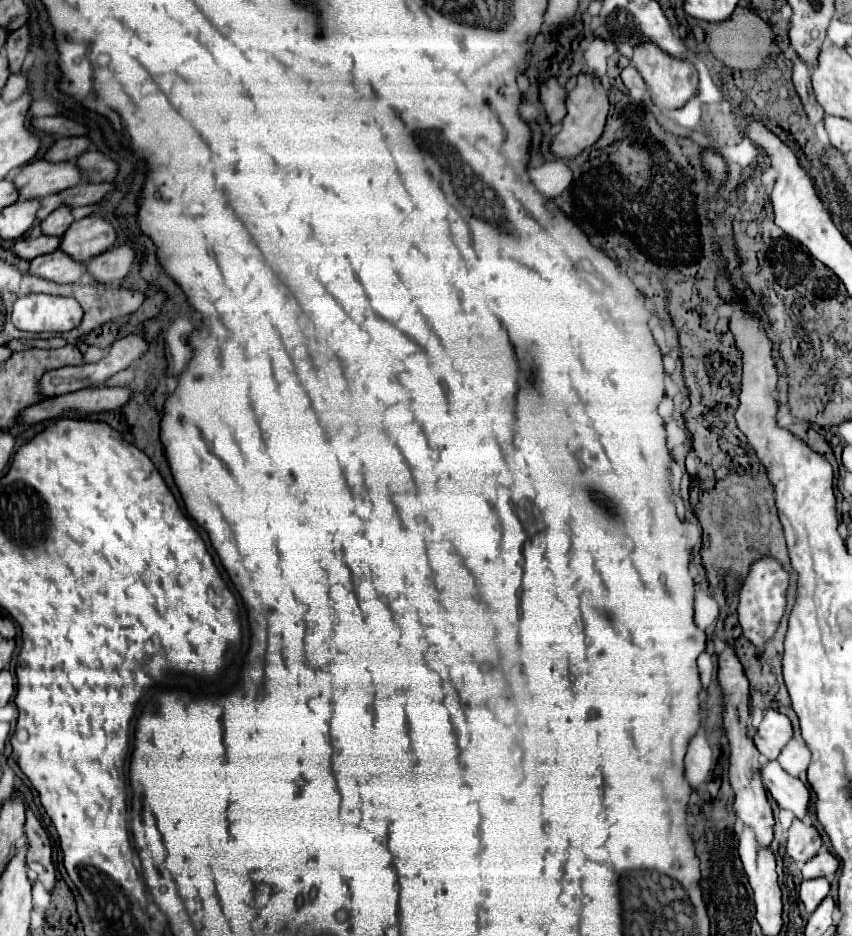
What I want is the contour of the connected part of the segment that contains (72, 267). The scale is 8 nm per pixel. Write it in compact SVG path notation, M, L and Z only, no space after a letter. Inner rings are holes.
M56 249L54 253L32 259L28 273L34 277L46 279L46 281L54 281L54 283L72 283L72 281L80 279L86 271L84 271L82 263L68 259L68 255L64 255L62 251Z

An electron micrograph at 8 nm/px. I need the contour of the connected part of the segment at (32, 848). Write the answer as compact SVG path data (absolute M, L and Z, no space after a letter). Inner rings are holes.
M26 809L26 823L24 823L26 839L28 839L28 867L36 871L38 879L46 885L48 891L54 887L54 865L52 865L52 847L46 831L42 829L40 821Z

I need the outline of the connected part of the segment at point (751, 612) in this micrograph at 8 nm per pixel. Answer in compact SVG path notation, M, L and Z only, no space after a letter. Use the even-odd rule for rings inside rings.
M760 559L750 567L750 573L740 589L738 617L746 639L750 639L756 647L762 647L778 629L778 623L786 607L786 589L788 589L788 573L776 559Z

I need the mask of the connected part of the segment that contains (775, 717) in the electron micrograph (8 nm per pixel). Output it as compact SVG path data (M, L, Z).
M766 711L758 731L756 731L756 747L768 759L778 759L784 745L792 739L792 723L784 713Z

